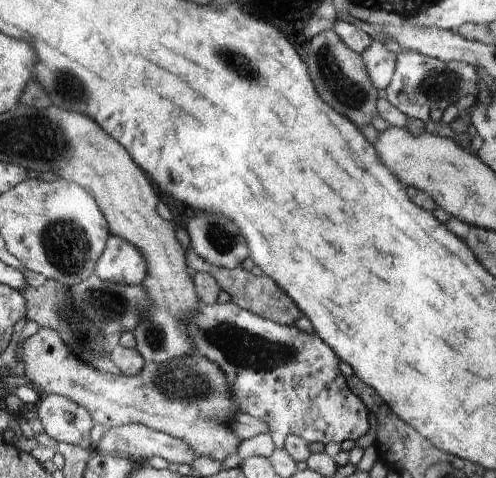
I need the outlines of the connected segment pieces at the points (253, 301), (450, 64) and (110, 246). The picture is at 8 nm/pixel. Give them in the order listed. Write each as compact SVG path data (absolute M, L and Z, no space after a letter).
M192 247L188 248L188 250L186 249L186 264L192 270L196 270L196 272L207 272L211 276L214 276L221 290L230 295L230 300L248 312L253 312L255 315L267 318L279 325L292 326L300 318L300 310L292 304L292 300L274 284L274 281L269 276L255 276L242 266L236 267L235 269L212 266L204 262L202 258L198 258L194 254Z
M403 50L400 54L396 55L396 70L388 88L385 88L385 90L388 102L392 106L398 108L407 117L419 118L422 122L426 123L430 120L430 112L432 110L438 108L444 111L448 106L456 105L460 98L467 95L476 95L479 90L477 86L479 78L480 76L478 76L476 68L472 65L460 61L441 61L424 56L416 51Z
M108 235L104 254L96 263L95 273L100 280L136 286L143 284L147 276L147 260L124 237Z

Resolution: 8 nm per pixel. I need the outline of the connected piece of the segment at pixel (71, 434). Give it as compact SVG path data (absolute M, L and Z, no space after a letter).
M50 394L43 395L35 417L42 423L44 432L57 442L80 446L93 453L90 432L94 427L90 412L72 402L70 398Z

